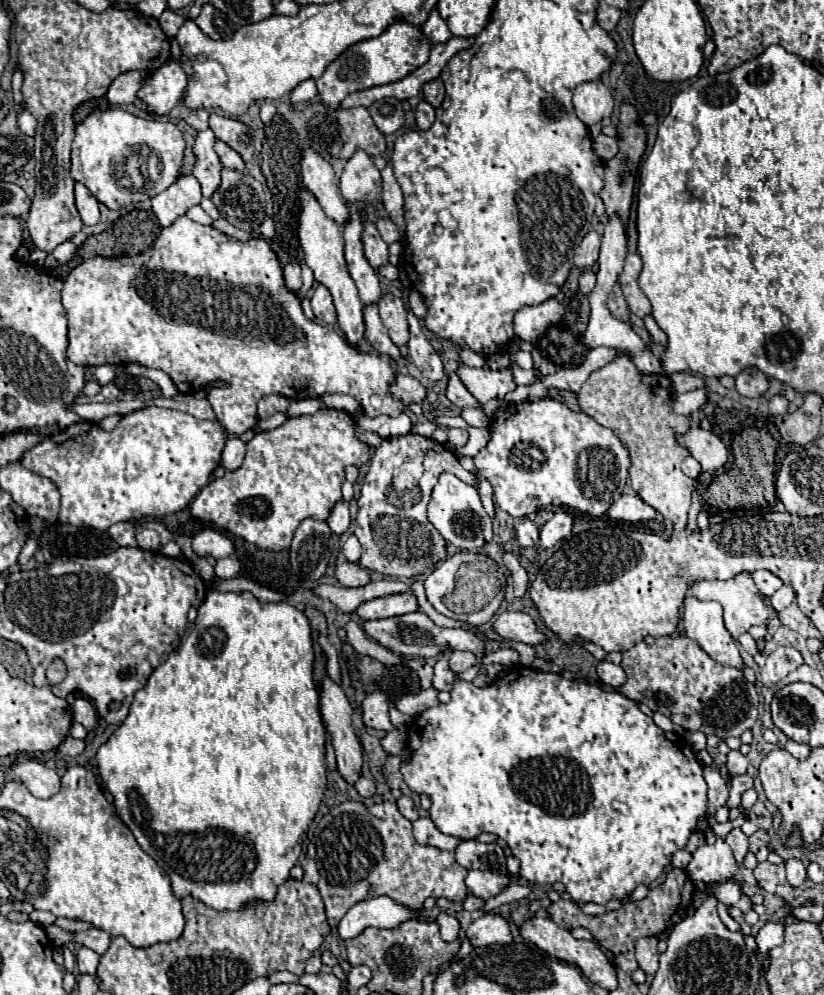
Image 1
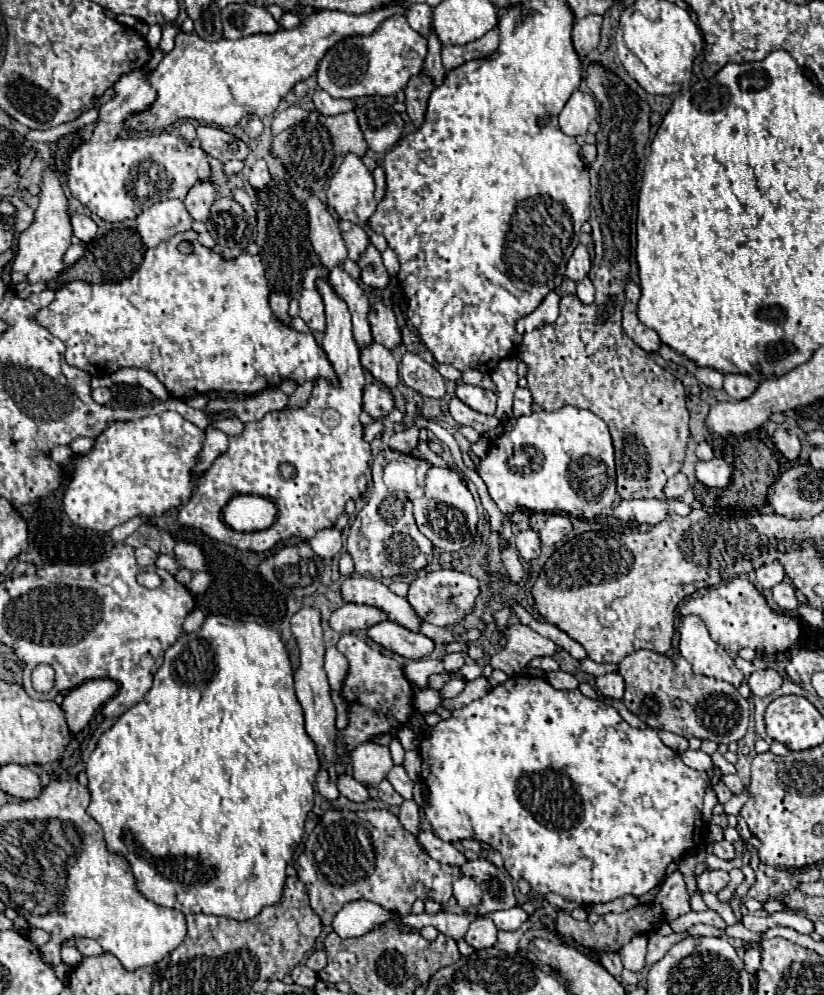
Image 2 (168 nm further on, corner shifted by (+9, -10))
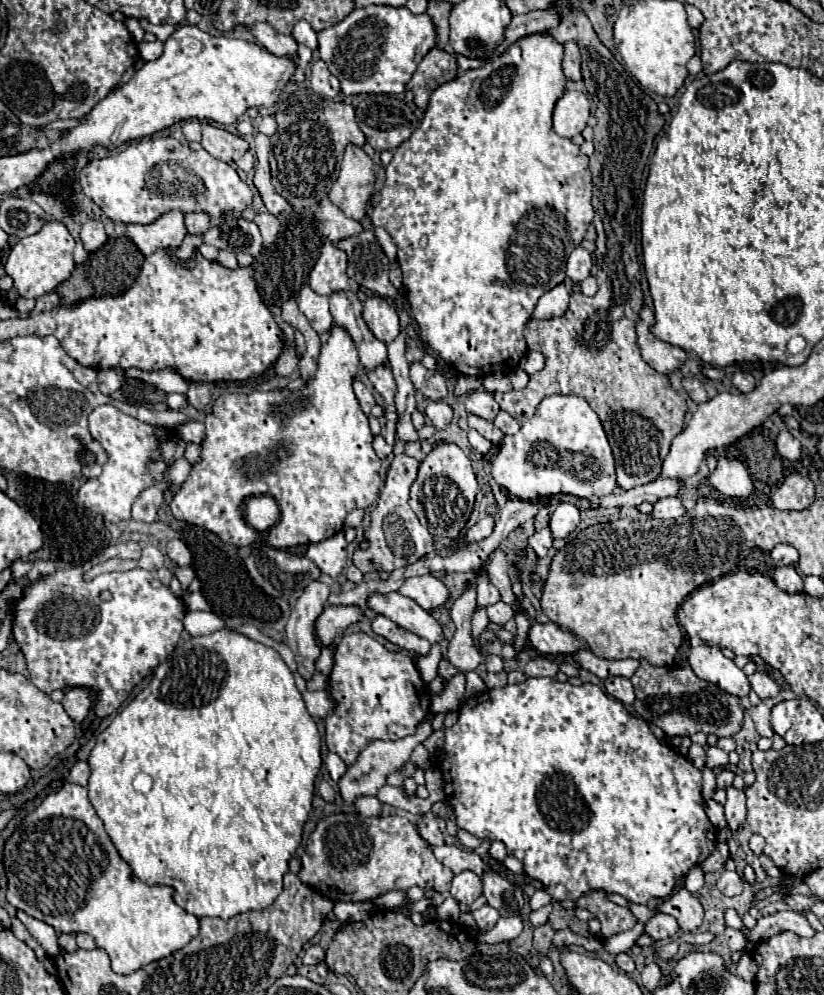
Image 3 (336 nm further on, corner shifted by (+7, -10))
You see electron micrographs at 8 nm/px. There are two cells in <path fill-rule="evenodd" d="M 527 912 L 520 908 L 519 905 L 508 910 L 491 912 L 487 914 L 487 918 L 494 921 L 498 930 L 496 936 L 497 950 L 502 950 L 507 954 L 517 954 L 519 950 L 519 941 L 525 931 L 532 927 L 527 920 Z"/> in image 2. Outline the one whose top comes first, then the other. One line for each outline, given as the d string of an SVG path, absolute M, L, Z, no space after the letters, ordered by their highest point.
M516 905L508 910L491 912L486 917L494 921L498 931L517 931L526 922L527 916L527 912Z
M526 920L524 924L517 931L505 931L499 930L496 936L496 944L494 944L497 950L502 950L507 954L517 954L519 950L519 941L525 931L529 930L532 924L529 920Z

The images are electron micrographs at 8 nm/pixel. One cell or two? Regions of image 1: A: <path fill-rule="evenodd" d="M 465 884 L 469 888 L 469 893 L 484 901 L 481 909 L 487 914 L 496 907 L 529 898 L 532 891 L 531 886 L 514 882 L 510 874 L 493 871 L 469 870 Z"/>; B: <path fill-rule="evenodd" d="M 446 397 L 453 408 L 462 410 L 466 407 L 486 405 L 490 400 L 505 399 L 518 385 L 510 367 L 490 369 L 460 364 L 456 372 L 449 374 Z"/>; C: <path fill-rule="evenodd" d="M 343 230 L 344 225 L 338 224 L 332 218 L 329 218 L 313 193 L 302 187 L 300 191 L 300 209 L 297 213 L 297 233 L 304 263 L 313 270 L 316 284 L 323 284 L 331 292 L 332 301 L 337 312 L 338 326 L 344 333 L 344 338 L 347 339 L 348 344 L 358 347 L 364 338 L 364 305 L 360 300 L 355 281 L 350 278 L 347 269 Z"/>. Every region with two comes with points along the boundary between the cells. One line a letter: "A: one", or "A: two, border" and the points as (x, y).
A: two, border (513, 882), (495, 896), (484, 901)
B: two, border (456, 372), (464, 387), (480, 404)
C: one

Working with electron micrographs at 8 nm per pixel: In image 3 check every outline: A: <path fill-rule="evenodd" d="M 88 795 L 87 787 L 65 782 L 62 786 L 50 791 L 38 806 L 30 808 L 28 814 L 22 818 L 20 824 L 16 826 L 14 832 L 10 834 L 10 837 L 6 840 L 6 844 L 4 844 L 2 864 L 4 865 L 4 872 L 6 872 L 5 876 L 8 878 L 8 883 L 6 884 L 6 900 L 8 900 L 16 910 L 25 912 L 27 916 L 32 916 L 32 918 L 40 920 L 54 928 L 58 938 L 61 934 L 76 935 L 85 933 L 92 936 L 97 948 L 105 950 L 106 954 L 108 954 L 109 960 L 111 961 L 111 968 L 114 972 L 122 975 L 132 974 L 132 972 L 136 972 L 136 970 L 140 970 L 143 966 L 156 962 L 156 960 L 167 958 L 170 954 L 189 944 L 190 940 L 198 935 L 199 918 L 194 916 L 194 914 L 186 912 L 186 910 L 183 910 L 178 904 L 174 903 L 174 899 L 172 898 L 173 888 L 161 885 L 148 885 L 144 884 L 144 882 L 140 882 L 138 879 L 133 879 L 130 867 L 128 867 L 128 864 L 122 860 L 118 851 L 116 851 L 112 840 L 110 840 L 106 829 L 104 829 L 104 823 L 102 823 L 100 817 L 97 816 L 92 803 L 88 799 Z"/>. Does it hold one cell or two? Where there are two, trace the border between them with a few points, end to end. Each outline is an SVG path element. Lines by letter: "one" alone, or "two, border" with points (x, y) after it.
A: one

